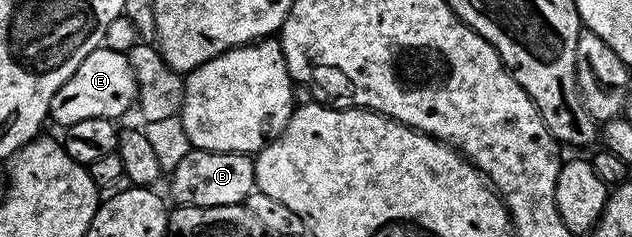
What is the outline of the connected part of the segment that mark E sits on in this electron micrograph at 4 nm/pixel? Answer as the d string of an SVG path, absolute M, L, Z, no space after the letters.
M104 46L93 50L93 54L89 54L89 58L81 62L81 66L77 66L73 78L69 78L69 82L65 82L65 86L61 86L57 94L53 94L49 116L52 121L55 119L60 126L73 122L85 122L85 118L105 118L118 121L119 116L125 115L130 108L132 111L138 91L139 87L127 61L126 51L118 52L115 48Z

